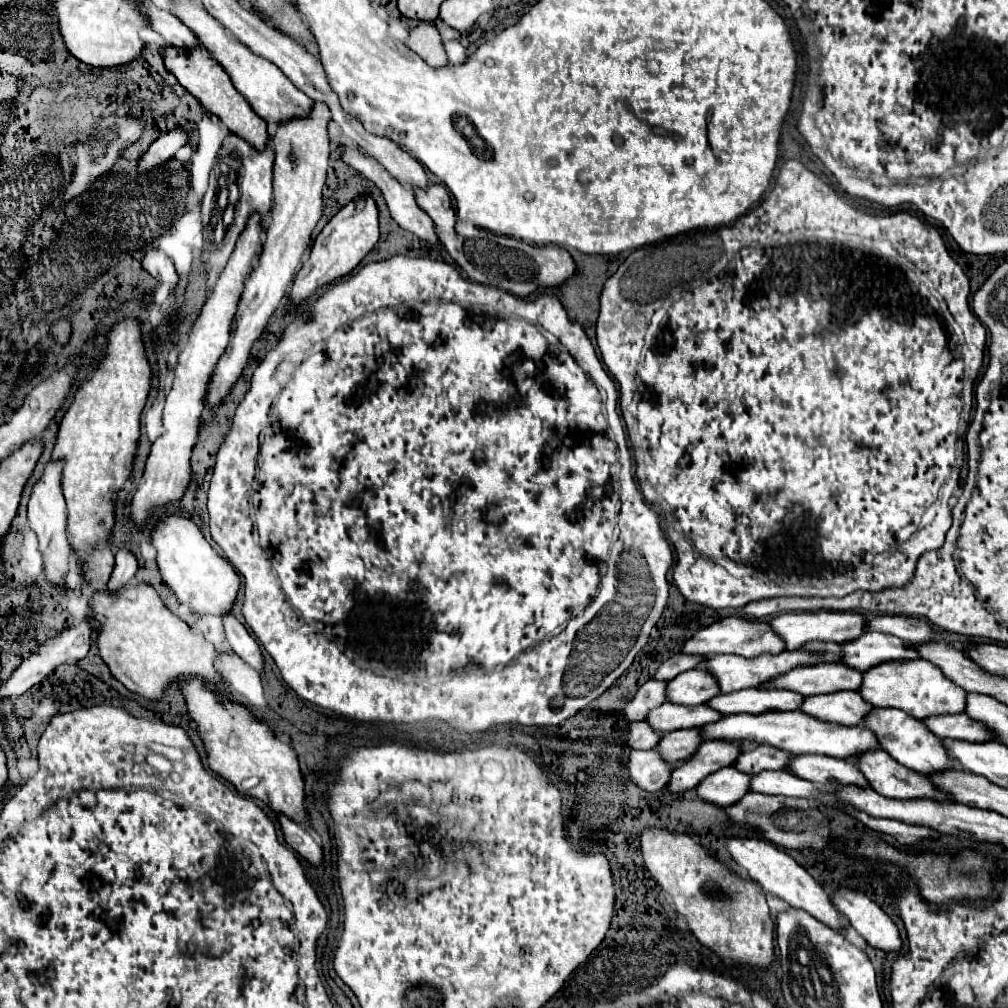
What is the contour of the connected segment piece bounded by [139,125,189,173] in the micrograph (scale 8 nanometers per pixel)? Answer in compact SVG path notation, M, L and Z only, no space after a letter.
M181 125L171 129L171 131L167 131L167 133L163 133L163 135L159 135L159 139L153 141L149 151L141 157L139 171L145 173L145 171L161 165L163 161L171 159L175 155L175 151L179 147L183 147L187 141L189 141L189 131L185 127L181 127Z

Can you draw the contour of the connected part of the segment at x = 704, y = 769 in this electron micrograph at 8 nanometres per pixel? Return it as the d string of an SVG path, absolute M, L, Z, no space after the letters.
M705 741L685 761L671 771L671 779L665 785L669 793L685 793L695 789L703 777L733 763L733 757L741 751L741 745L729 745L729 741Z

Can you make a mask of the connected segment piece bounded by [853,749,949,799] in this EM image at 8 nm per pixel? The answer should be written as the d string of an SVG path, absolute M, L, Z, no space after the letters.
M869 749L853 757L855 767L865 775L869 785L891 799L909 799L909 797L937 797L949 799L947 795L933 789L933 785L921 777L921 773L907 769L897 763L883 749Z

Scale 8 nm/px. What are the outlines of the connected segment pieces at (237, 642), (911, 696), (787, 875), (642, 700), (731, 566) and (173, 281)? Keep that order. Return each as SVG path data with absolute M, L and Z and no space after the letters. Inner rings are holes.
M233 615L225 617L223 619L223 625L225 625L225 633L227 633L227 639L231 643L231 647L235 649L235 653L247 663L251 665L257 673L263 673L265 671L265 659L263 659L263 653L257 645L257 641L251 637L251 633L247 631L247 627L243 623L239 623Z
M925 659L879 663L861 673L861 687L857 693L875 707L897 707L917 719L939 713L961 713L961 709L965 709L965 691L953 685L953 681Z
M733 837L733 839L729 839L727 849L729 849L731 857L733 857L743 869L747 869L749 877L751 877L753 881L759 881L765 891L781 897L783 901L787 901L787 903L789 903L791 907L795 907L795 909L807 911L809 915L813 915L815 919L819 919L819 921L825 923L827 927L831 927L831 929L835 929L835 931L843 931L843 927L845 927L847 923L845 923L845 919L841 917L841 913L837 911L837 907L831 903L827 891L825 891L793 857L789 857L789 855L783 853L781 849L773 847L769 841L765 841L765 839L755 839L755 837L749 837L749 839Z
M649 679L637 689L637 693L631 699L625 701L623 721L643 721L649 709L655 709L661 703L665 703L665 681Z
M795 159L793 161L787 161L781 167L775 189L763 199L763 203L759 207L755 207L751 213L739 217L733 225L719 227L719 231L721 231L721 239L723 241L721 239L699 239L699 231L689 231L689 233L683 233L683 235L665 239L661 243L647 245L643 249L633 251L619 265L619 269L615 271L615 275L611 275L605 281L605 287L603 287L603 293L601 293L601 311L599 311L599 319L597 319L597 345L601 349L601 357L603 357L605 365L607 365L607 369L611 371L611 375L619 383L619 391L621 391L621 403L619 405L621 405L621 413L623 413L623 419L625 419L625 425L627 425L627 433L629 433L631 445L633 445L639 487L641 487L645 499L651 505L655 505L655 507L661 509L661 513L665 517L665 535L667 535L667 539L671 541L671 545L677 551L677 565L673 569L675 585L679 587L681 595L687 601L693 601L693 603L699 603L699 605L705 605L705 607L743 607L749 601L767 599L767 597L781 597L781 595L845 597L845 595L849 595L849 593L853 593L857 589L883 591L883 589L889 589L889 587L905 587L913 579L913 575L915 575L917 559L923 553L927 553L927 551L937 551L937 549L943 547L945 533L947 533L947 529L952 525L952 508L949 505L949 499L953 496L953 491L960 485L960 471L965 462L966 449L964 445L959 445L959 440L966 433L971 420L975 384L977 375L979 375L979 371L983 367L983 353L985 353L985 341L987 341L985 327L981 325L981 321L975 317L975 313L969 307L971 287L969 287L967 275L957 265L957 261L953 261L953 257L949 255L949 251L947 251L943 237L938 229L931 227L931 225L925 225L923 221L919 221L919 217L915 217L915 215L911 215L907 211L897 211L897 213L891 213L891 215L877 215L861 210L852 205L841 194L837 193L831 185L827 185L821 177L817 177L815 173L811 173L801 161L795 161ZM709 269L711 269L711 273L717 273L717 277L707 277L705 271L709 271ZM685 279L687 279L687 287L693 285L693 289L689 289L689 293L685 293L685 297L681 297L681 301L672 301L669 298L669 293L673 289L677 289L677 287L683 287ZM623 287L631 287L631 293L627 295ZM695 291L697 293L703 291L703 297L697 295L697 305L695 305ZM647 361L663 361L665 371L653 371L651 373L651 367L647 367Z
M157 247L153 249L147 249L145 251L145 257L143 257L143 267L159 281L159 283L165 283L171 287L171 291L175 291L177 283L179 283L179 277L177 277L177 271L175 271L175 265L173 261Z

